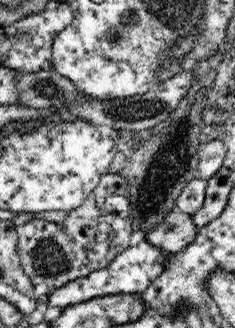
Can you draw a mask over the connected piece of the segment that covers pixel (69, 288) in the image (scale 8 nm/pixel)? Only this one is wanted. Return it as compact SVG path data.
M144 239L139 244L129 246L125 251L115 256L105 269L94 271L85 277L69 281L59 289L50 292L47 305L48 307L63 309L104 295L140 295L149 287L151 282L155 281L163 273L163 263L165 263L165 252L162 249L155 248Z

